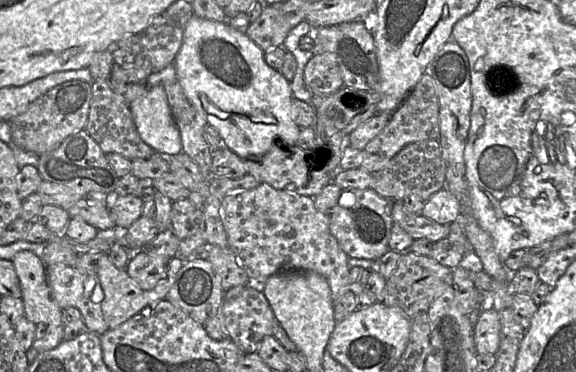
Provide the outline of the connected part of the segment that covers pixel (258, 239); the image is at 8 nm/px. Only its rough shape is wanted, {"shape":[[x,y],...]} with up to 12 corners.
{"shape":[[262,182],[220,205],[251,284],[314,271],[333,302],[349,256],[313,197]]}

